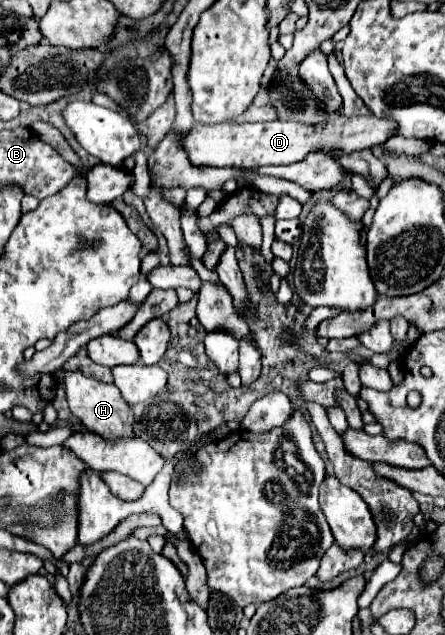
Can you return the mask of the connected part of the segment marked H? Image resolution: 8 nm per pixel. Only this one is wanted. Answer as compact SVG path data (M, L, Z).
M65 372L65 388L67 388L67 402L69 402L71 414L77 416L87 430L99 434L105 440L135 438L135 432L133 432L135 418L133 418L131 406L123 400L123 396L119 396L119 390L115 388L115 384L97 382L95 378L83 376L81 372Z

